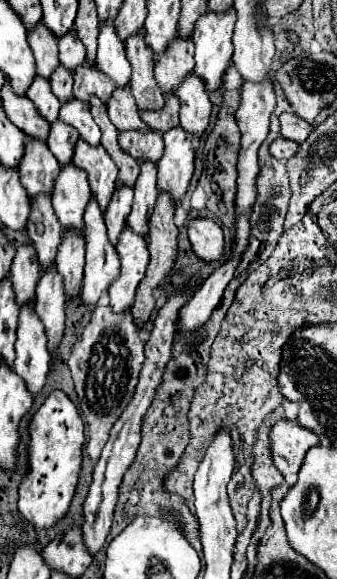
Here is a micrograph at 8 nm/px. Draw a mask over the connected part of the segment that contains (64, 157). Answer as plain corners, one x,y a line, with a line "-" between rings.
55,120
49,124
51,130
49,130
49,138
47,138
47,144
49,144
49,150
55,154
55,158
61,162
61,164
67,164
71,162
71,154
75,150
75,142
79,138
77,130
73,126
67,126
65,122
61,120

